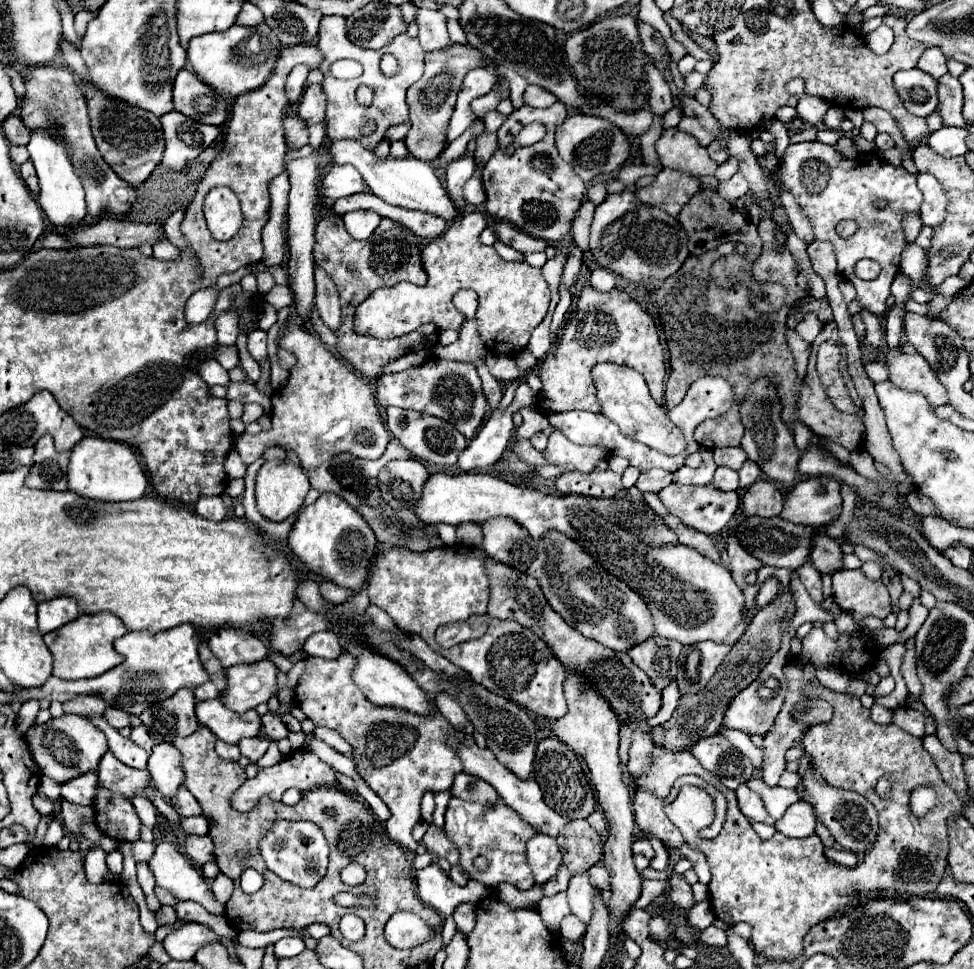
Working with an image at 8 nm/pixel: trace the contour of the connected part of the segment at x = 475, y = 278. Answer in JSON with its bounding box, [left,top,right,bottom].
[354,212,550,354]

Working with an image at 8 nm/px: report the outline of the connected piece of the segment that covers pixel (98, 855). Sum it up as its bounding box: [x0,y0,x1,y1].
[84,848,108,884]

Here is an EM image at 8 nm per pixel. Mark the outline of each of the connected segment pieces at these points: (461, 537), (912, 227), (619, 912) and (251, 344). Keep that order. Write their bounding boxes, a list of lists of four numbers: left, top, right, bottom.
[[458,524,482,546],[904,216,922,242],[552,672,642,928],[248,330,268,364]]

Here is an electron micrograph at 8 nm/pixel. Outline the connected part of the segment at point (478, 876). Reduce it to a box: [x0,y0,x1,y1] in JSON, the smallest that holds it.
[444,796,536,890]

